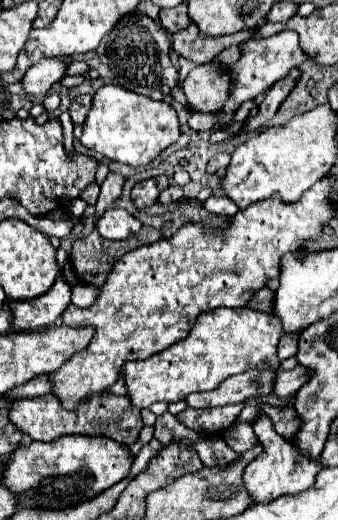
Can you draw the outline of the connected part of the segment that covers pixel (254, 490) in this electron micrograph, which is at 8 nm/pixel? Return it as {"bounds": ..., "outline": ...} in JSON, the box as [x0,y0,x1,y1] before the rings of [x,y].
{"bounds":[242,412,322,504],"outline":[[[260,412],[258,420],[254,420],[252,428],[264,446],[264,452],[246,466],[246,472],[242,476],[246,490],[250,492],[254,504],[268,504],[270,500],[276,500],[278,496],[286,496],[286,494],[300,494],[302,490],[306,490],[314,484],[314,476],[322,470],[322,464],[318,460],[308,460],[308,458],[300,456],[292,440],[278,436],[274,432],[274,426],[272,426],[272,420],[268,418],[268,414]]]}

